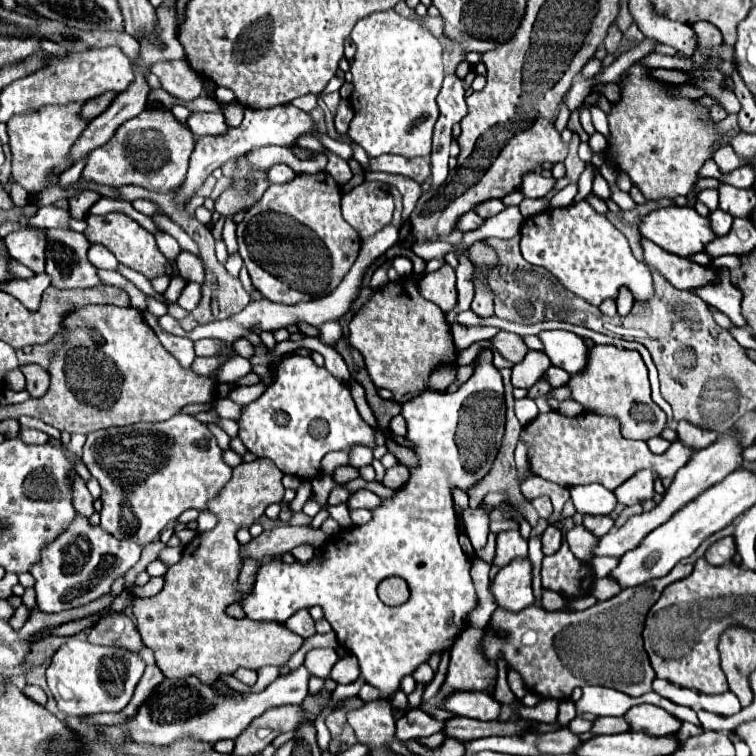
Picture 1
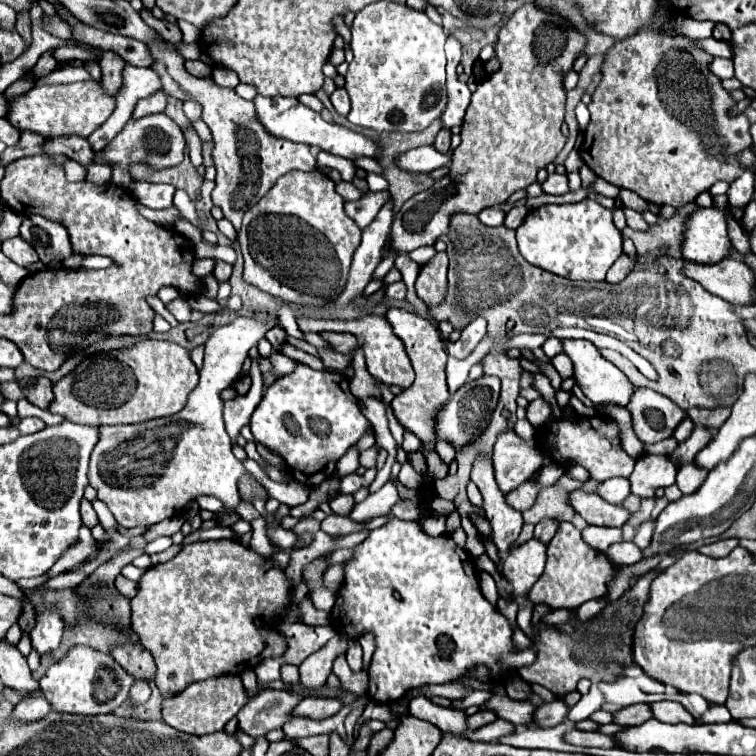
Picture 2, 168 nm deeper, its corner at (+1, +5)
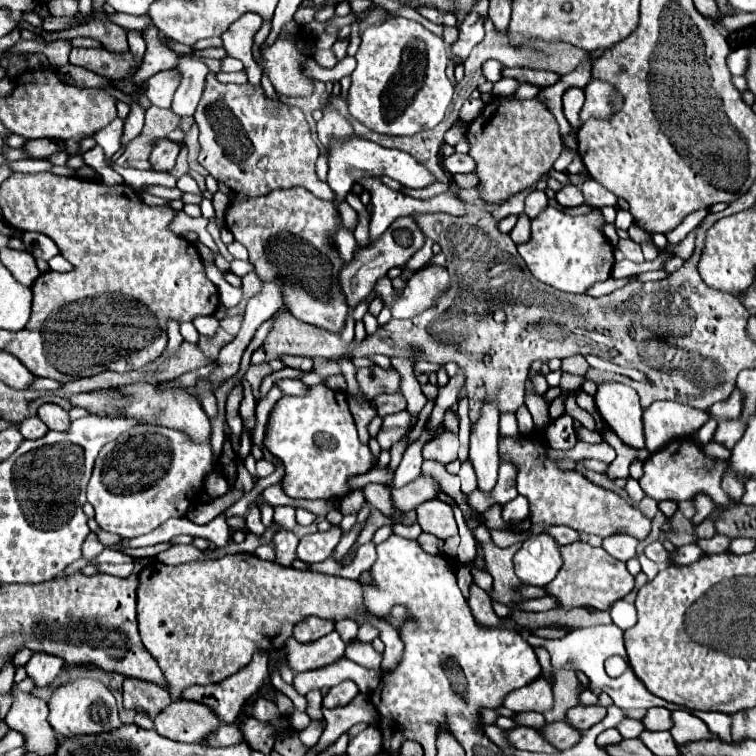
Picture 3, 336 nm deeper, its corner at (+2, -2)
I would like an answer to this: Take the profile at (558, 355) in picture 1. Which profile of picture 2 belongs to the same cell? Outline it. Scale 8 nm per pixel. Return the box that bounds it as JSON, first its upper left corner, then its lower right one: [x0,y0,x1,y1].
[562,340,632,406]

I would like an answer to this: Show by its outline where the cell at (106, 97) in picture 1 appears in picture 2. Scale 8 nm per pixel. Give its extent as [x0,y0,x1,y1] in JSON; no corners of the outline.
[100,52,124,94]

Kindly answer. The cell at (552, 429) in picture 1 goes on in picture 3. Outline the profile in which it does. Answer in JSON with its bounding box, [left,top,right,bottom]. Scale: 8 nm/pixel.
[713,419,747,449]

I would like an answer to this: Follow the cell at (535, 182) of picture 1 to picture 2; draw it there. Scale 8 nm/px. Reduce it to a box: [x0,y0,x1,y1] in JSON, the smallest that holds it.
[540,174,568,194]

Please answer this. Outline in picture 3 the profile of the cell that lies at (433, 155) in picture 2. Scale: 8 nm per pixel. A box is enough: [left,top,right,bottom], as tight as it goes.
[445,153,475,173]

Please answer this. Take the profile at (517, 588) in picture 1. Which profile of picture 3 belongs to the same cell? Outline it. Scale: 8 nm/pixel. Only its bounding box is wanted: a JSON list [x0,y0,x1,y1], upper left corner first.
[515,535,561,587]

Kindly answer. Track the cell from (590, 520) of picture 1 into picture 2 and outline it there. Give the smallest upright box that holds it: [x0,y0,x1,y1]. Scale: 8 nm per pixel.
[570,490,630,528]

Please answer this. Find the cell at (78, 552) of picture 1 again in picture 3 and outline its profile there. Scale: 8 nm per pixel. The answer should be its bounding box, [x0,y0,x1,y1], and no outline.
[25,653,63,687]

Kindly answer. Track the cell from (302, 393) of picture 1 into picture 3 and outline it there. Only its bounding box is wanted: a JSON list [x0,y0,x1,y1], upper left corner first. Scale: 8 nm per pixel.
[265,385,375,501]

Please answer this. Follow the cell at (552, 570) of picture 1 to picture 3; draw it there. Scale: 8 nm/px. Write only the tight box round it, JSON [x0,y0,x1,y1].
[545,541,633,611]

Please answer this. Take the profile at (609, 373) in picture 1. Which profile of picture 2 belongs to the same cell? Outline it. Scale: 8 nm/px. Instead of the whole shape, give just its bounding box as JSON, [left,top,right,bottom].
[626,388,686,442]

